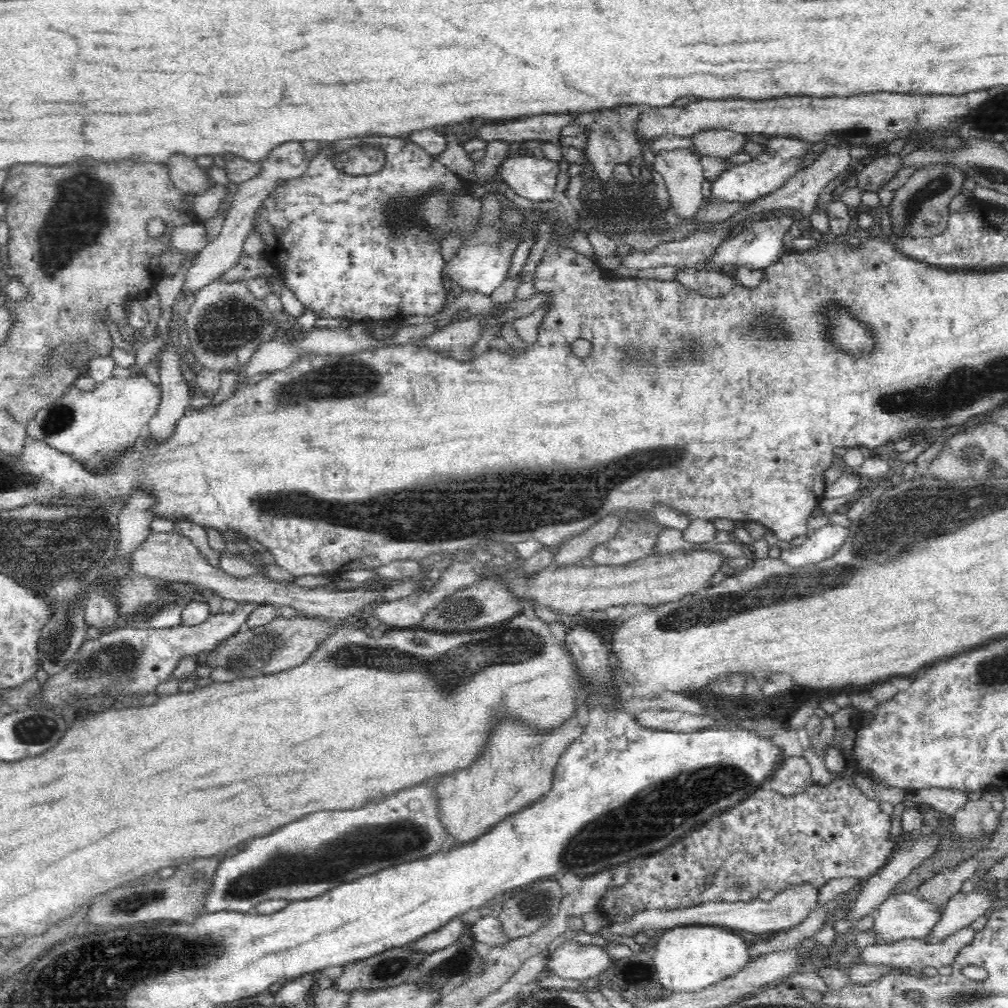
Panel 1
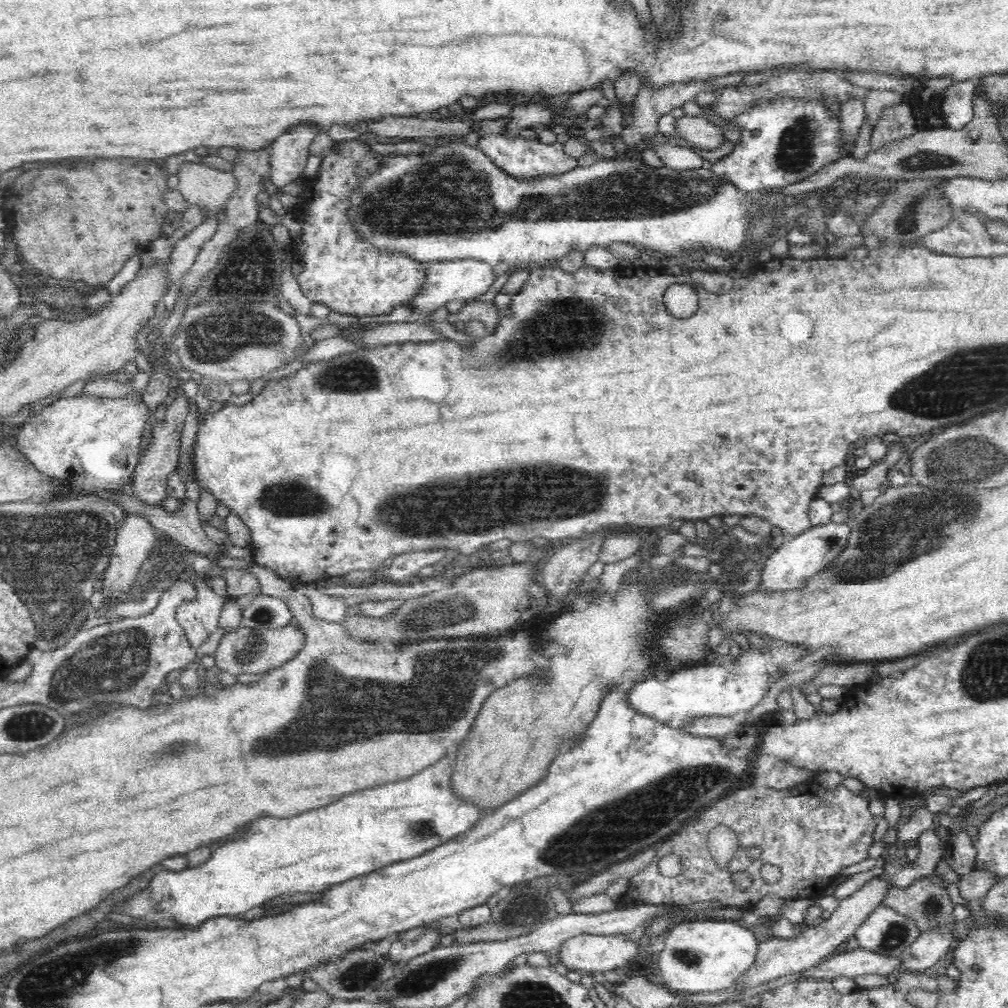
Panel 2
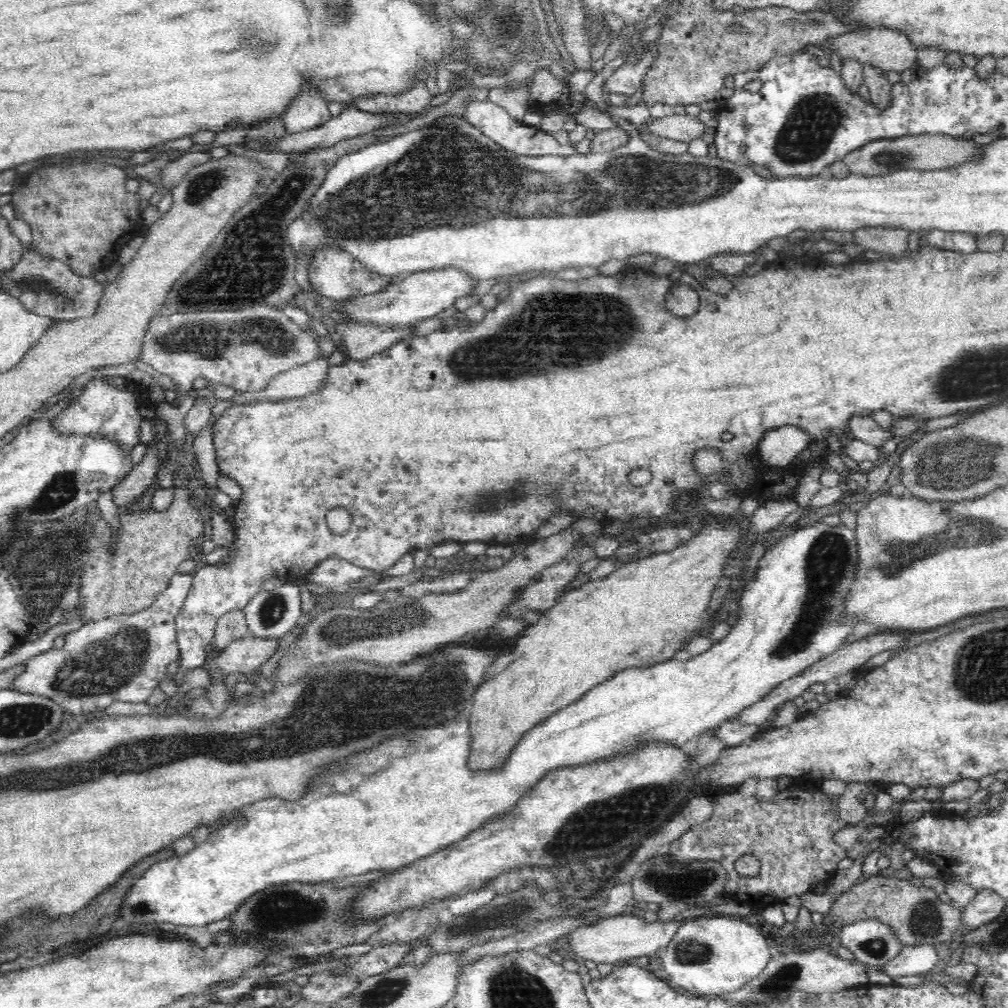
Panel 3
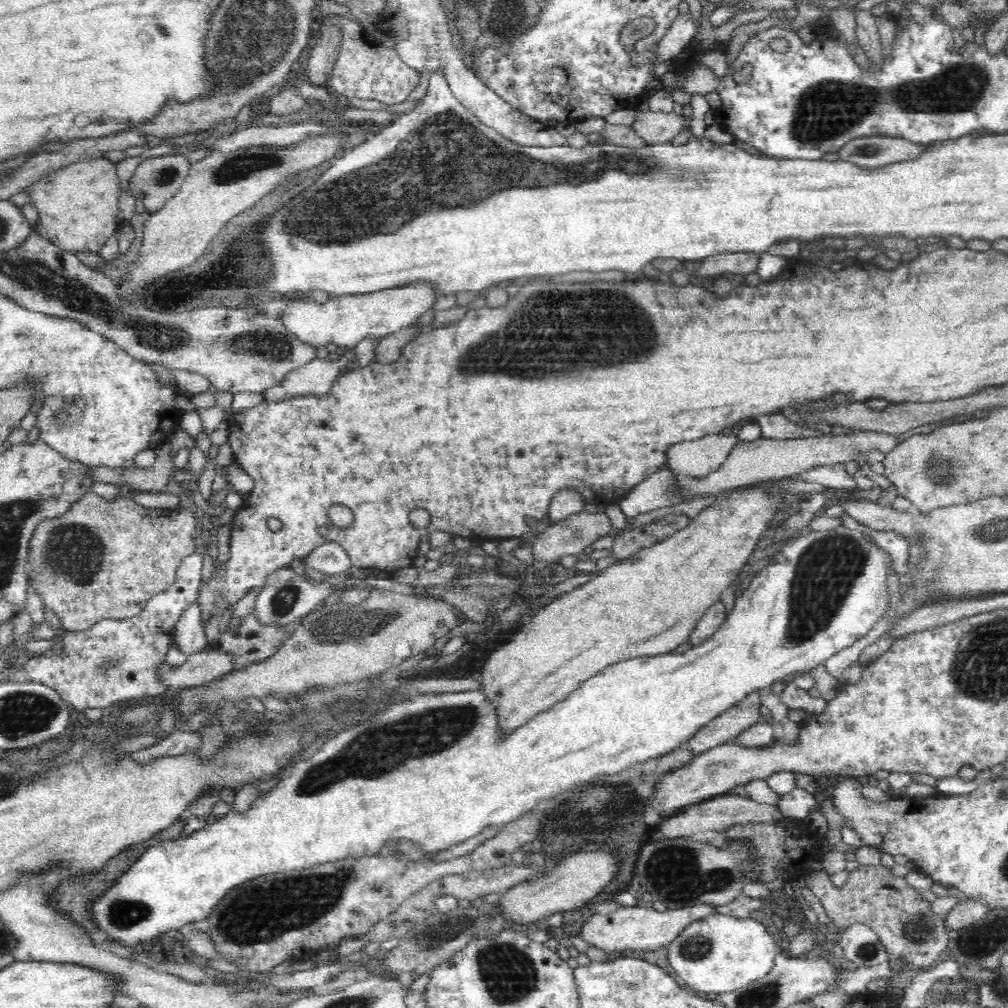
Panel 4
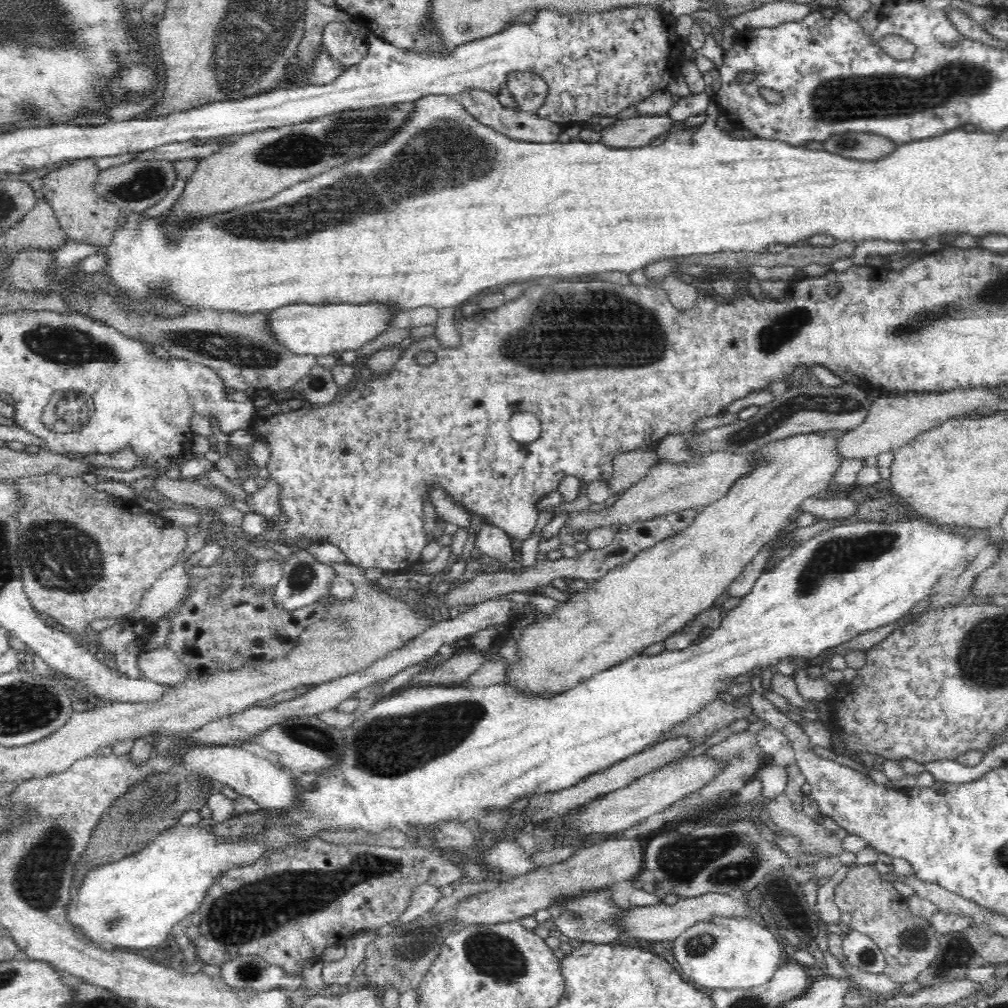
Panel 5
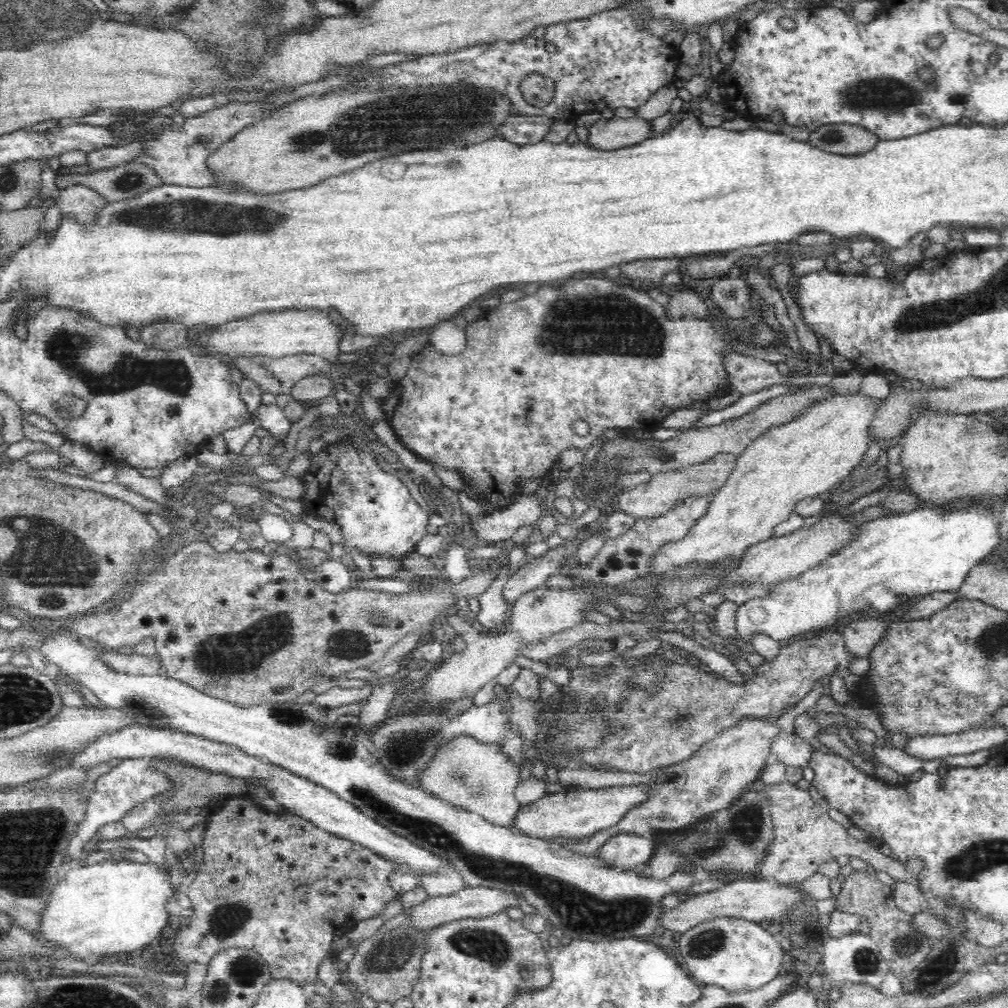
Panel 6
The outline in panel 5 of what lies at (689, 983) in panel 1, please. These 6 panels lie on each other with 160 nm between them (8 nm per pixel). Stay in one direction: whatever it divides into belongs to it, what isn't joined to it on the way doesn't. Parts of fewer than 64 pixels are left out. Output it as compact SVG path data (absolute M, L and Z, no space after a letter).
M746 916L696 922L673 941L674 958L680 970L700 990L749 989L764 984L785 956L774 933Z

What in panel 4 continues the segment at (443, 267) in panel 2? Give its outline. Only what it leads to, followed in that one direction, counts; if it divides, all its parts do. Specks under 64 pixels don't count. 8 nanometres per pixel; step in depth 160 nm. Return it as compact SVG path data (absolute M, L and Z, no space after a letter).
M428 279L391 287L390 290L376 290L367 294L344 294L330 297L324 304L317 304L312 298L304 301L289 301L288 308L279 315L291 334L314 347L334 343L340 347L352 348L367 337L386 337L401 328L410 328L426 311L433 308L439 296L445 292Z

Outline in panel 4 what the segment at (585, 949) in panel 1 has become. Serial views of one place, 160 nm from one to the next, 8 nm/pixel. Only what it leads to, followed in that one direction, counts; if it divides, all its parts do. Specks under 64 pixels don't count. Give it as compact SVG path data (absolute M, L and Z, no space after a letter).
M708 905L691 906L666 910L664 912L655 911L653 908L629 906L616 908L606 914L594 914L584 919L579 928L578 936L586 945L598 948L606 952L609 958L614 952L636 952L636 950L658 950L662 946L668 946L691 922L706 918L710 914L716 914L715 907Z

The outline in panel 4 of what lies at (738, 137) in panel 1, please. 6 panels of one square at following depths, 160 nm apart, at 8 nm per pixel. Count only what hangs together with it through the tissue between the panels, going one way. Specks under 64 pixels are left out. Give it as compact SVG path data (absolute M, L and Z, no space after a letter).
M644 111L636 114L634 130L650 144L667 143L684 130L688 130L689 120L674 111Z

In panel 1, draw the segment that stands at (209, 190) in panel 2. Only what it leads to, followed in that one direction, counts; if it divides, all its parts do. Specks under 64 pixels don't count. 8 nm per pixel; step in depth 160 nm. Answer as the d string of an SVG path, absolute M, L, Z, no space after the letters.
M174 153L166 160L168 178L177 189L184 192L202 193L206 191L206 175L198 168L193 158L184 156L182 153Z

